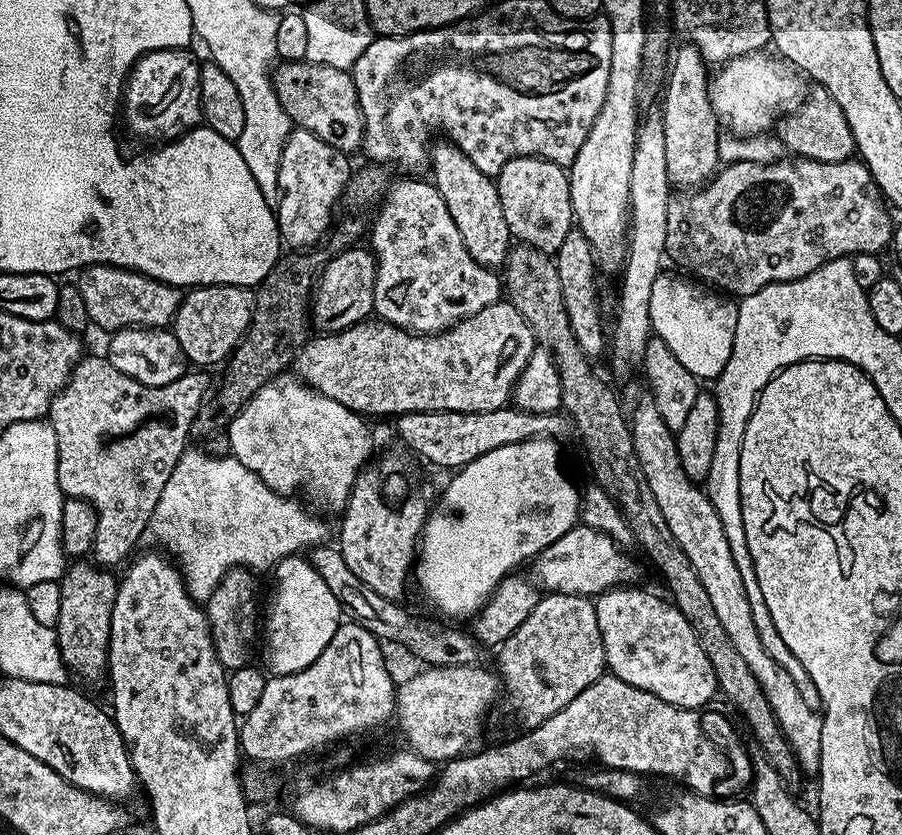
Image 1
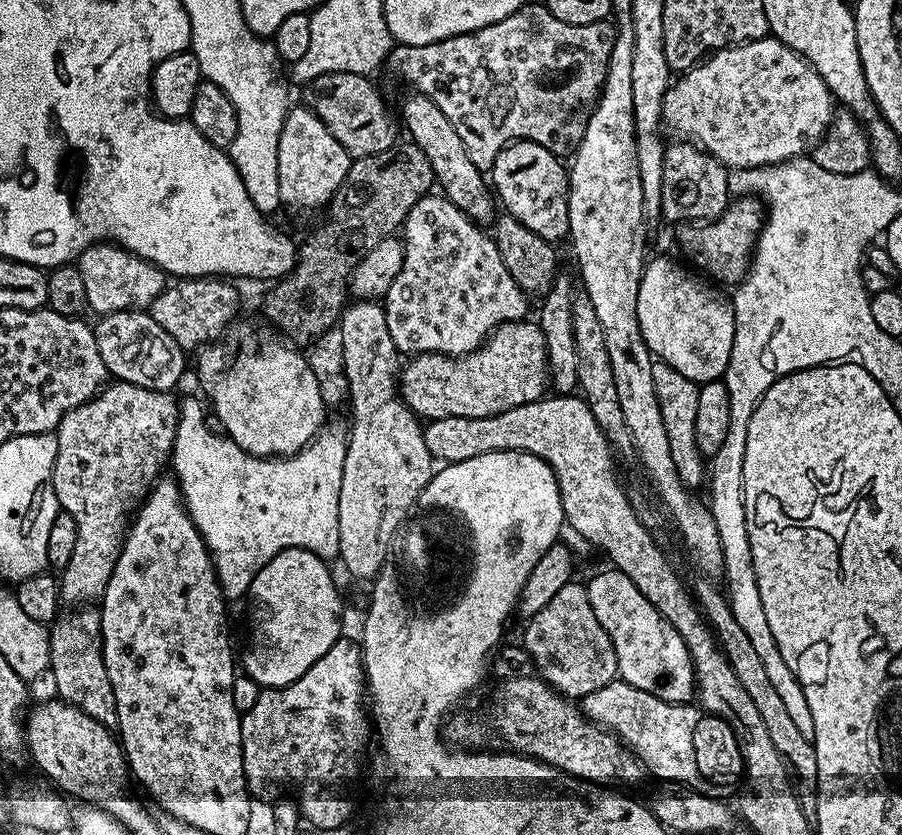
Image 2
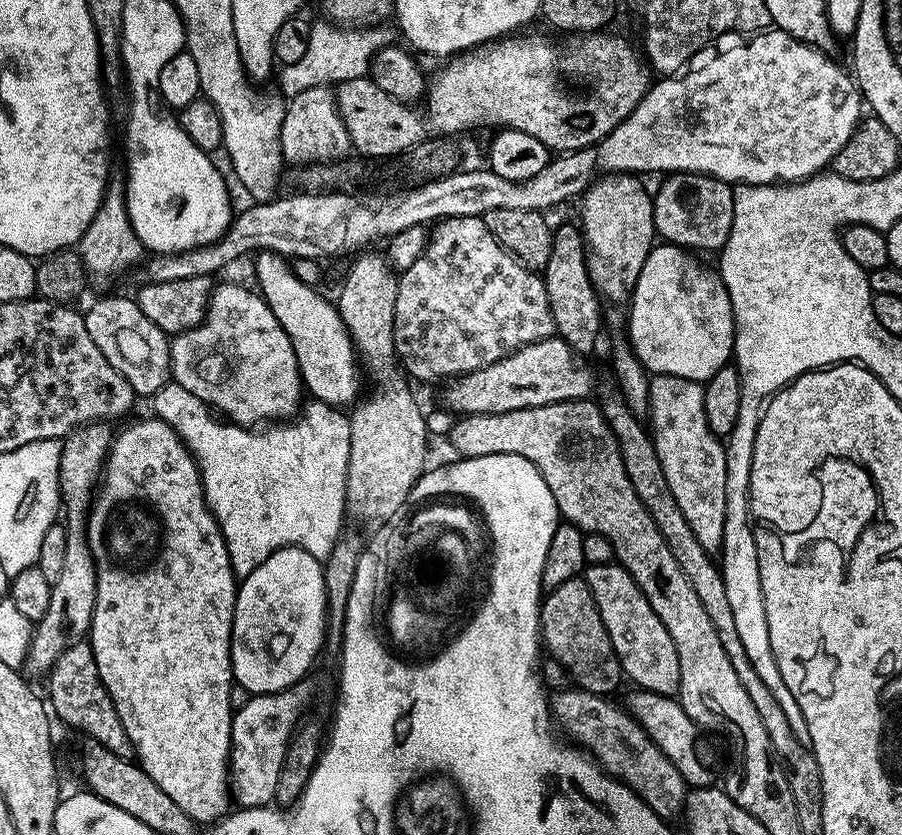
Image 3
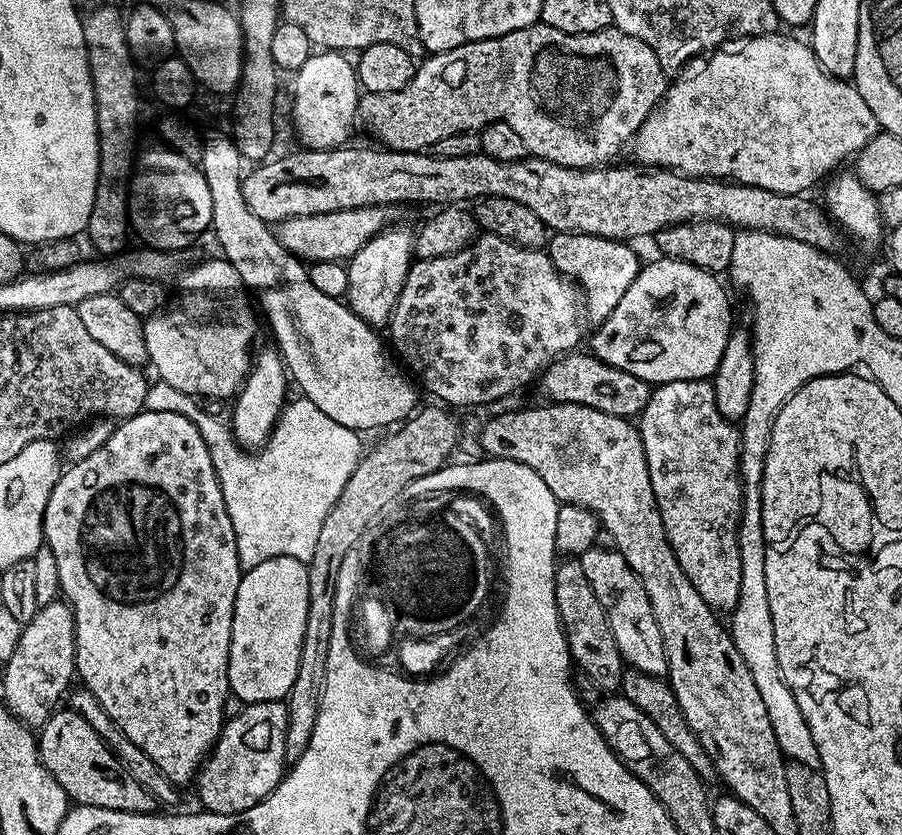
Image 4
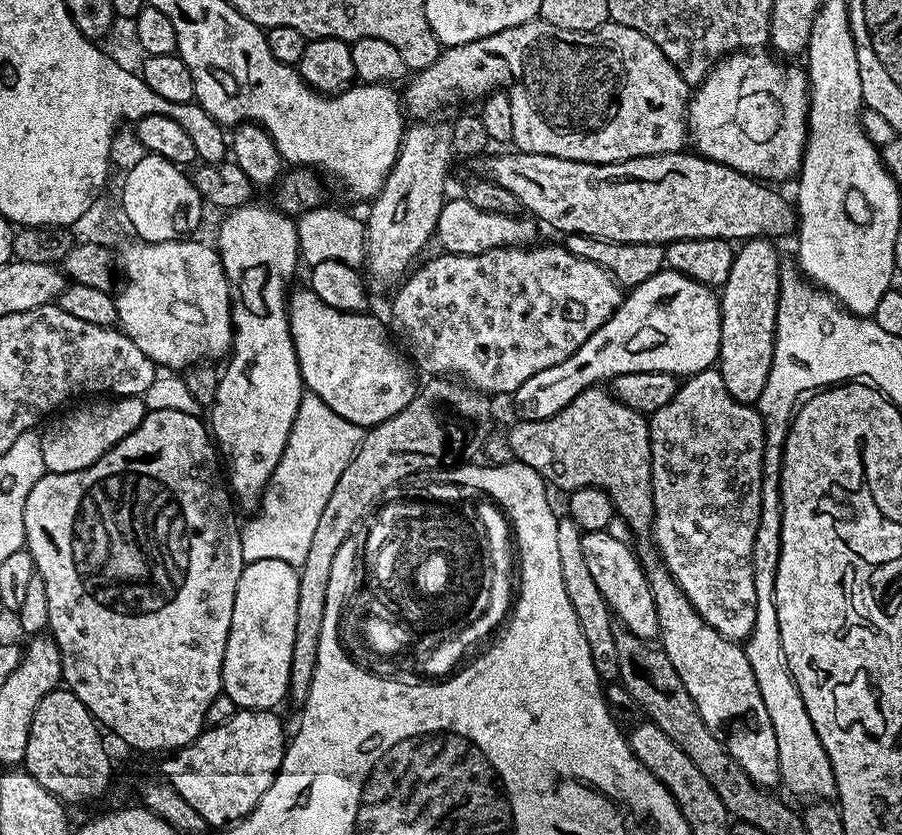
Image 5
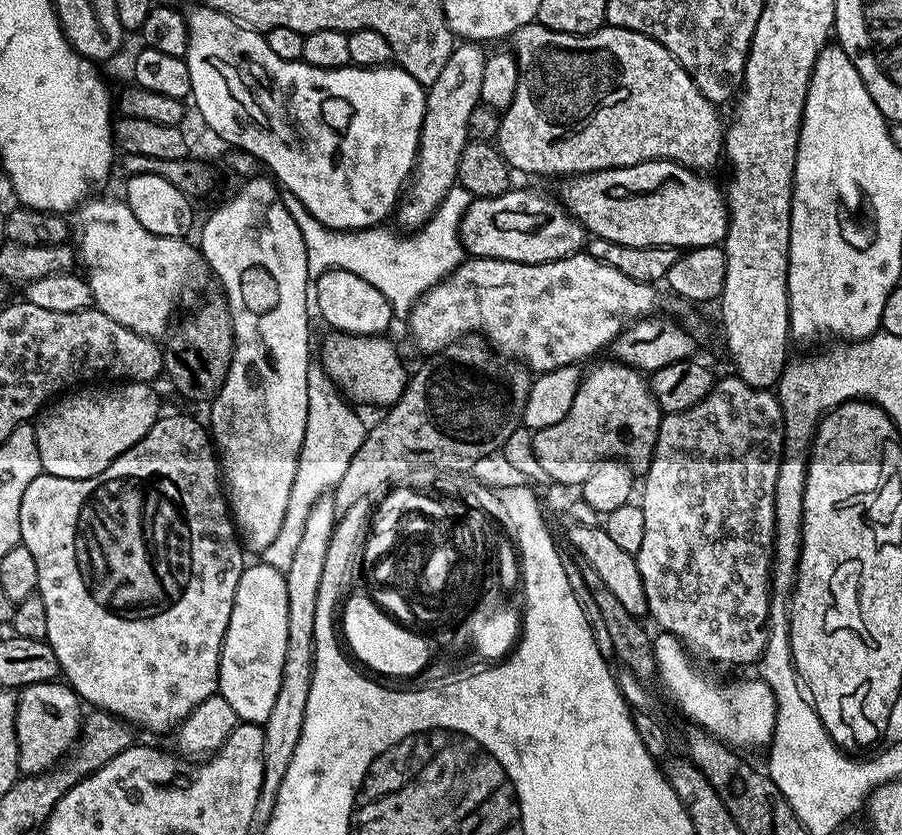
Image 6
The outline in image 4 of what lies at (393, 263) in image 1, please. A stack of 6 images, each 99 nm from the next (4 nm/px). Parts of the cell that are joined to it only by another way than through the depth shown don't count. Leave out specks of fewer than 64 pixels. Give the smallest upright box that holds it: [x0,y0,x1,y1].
[390,234,585,409]

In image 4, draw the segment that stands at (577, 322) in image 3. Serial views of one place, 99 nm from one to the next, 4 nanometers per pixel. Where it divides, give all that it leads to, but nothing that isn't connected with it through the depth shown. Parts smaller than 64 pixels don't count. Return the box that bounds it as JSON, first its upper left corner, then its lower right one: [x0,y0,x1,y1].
[546,231,642,326]

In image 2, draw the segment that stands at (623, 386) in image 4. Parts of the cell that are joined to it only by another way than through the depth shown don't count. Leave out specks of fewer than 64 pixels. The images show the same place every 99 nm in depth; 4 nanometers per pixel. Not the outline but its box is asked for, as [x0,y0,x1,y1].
[398,319,550,421]

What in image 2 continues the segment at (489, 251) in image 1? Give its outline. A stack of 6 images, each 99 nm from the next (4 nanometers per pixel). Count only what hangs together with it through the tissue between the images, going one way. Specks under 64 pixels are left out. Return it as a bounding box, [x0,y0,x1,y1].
[404,94,498,226]

